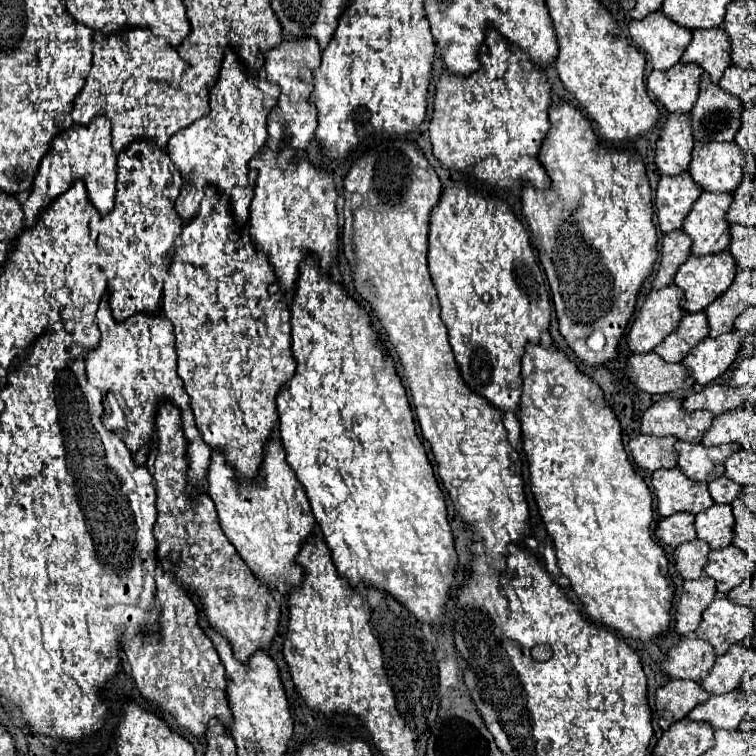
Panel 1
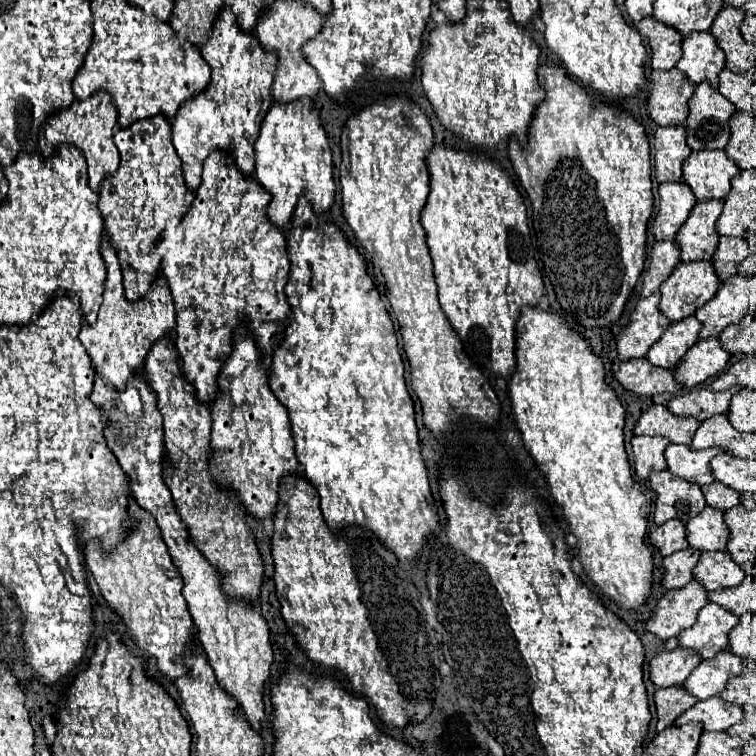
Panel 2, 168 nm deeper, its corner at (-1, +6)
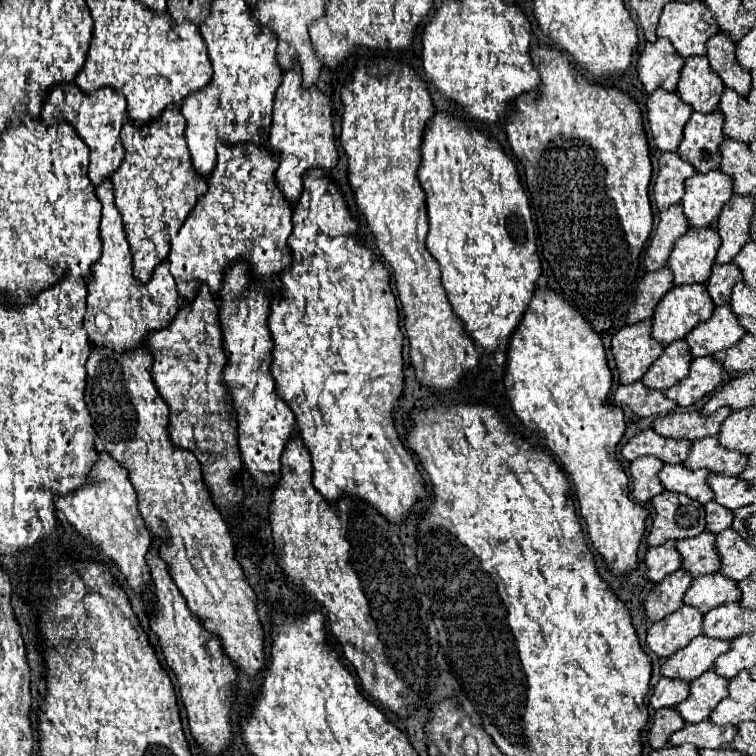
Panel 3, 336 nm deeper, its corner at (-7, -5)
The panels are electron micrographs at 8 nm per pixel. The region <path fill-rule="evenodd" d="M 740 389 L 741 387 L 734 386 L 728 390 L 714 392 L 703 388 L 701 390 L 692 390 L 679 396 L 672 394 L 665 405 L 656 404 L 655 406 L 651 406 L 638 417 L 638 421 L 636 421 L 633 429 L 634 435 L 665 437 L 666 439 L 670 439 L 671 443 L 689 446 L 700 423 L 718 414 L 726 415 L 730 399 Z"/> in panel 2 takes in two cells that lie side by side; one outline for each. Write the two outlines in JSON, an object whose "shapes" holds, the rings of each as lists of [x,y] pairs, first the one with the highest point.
{"shapes":[[[[734,386],[728,390],[712,391],[706,388],[692,390],[685,394],[672,394],[665,403],[667,412],[674,416],[696,418],[699,422],[712,416],[728,412],[730,399],[738,393],[741,387]]],[[[656,404],[638,417],[633,432],[635,436],[665,437],[671,443],[689,446],[700,423],[691,416],[674,416],[666,405]]]]}

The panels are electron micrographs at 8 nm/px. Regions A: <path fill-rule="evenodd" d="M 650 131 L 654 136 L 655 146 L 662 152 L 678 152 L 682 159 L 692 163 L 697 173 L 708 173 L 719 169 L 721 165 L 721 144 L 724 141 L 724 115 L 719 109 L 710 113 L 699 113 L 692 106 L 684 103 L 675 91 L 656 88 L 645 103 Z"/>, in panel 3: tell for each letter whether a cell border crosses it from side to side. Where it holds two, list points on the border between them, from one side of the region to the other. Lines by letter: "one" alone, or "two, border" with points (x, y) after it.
A: two, border (694, 111), (682, 129), (682, 137), (677, 146), (677, 151)

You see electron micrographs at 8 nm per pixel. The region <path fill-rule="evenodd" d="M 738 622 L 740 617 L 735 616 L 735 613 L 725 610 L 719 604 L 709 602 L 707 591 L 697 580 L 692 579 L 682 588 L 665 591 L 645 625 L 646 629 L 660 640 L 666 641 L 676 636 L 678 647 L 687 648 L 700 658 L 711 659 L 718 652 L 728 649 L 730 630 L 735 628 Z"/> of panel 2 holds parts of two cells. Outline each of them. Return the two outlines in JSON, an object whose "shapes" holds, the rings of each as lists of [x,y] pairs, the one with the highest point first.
{"shapes":[[[[692,579],[682,588],[665,591],[652,610],[650,619],[645,622],[646,629],[663,641],[674,638],[674,636],[678,637],[682,630],[690,628],[695,623],[699,610],[704,608],[706,604],[709,604],[707,591],[697,583],[697,580]]],[[[709,602],[701,608],[697,620],[678,634],[678,647],[687,648],[700,658],[711,659],[728,649],[730,630],[740,622],[735,613],[723,606]]]]}

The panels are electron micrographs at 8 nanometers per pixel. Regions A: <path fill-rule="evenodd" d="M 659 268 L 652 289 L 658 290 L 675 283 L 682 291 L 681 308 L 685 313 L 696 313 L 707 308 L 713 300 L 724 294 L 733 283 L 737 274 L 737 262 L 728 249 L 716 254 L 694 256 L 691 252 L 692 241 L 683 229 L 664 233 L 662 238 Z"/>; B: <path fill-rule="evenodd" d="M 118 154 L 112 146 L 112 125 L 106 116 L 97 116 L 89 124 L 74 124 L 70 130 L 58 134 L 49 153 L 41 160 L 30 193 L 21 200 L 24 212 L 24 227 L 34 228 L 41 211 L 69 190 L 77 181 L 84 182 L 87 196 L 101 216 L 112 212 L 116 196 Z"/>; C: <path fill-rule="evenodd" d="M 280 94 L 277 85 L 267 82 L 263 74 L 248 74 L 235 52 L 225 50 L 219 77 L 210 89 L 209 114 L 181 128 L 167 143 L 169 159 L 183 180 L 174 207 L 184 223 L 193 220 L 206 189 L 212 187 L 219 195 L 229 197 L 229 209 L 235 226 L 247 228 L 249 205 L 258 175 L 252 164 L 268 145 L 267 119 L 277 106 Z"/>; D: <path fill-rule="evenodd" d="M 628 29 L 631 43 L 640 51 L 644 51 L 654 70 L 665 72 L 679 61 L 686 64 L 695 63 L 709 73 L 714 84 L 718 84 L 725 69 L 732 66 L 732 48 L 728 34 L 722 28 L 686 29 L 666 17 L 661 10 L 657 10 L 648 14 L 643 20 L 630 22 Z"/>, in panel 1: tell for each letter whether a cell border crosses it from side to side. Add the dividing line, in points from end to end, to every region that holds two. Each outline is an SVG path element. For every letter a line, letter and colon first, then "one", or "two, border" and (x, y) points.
A: two, border (692, 253), (676, 270), (673, 282)
B: one
C: one
D: two, border (692, 30), (691, 39), (682, 52), (680, 60)

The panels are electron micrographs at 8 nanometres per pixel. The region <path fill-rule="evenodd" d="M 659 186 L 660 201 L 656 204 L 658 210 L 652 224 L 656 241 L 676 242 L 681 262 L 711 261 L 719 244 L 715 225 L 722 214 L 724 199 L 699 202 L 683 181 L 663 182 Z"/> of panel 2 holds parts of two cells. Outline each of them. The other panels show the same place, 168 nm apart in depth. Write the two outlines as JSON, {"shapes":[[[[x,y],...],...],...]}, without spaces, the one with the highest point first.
{"shapes":[[[[683,181],[659,184],[657,212],[652,224],[656,241],[674,241],[680,226],[688,219],[697,199]]],[[[712,199],[706,202],[696,202],[696,205],[692,207],[688,219],[685,220],[684,224],[680,226],[680,230],[676,233],[674,242],[678,245],[680,250],[680,261],[681,262],[694,262],[694,261],[711,261],[716,247],[719,244],[719,235],[716,232],[716,222],[722,214],[724,199],[717,200]]]]}

